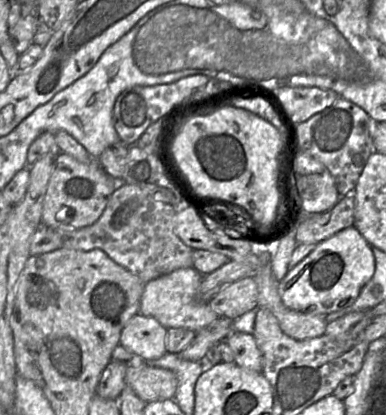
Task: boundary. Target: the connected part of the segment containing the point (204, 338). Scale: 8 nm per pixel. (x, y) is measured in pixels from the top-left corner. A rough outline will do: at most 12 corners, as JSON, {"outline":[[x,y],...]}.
{"outline":[[218,317],[195,333],[179,356],[200,361],[233,331],[234,320]]}

